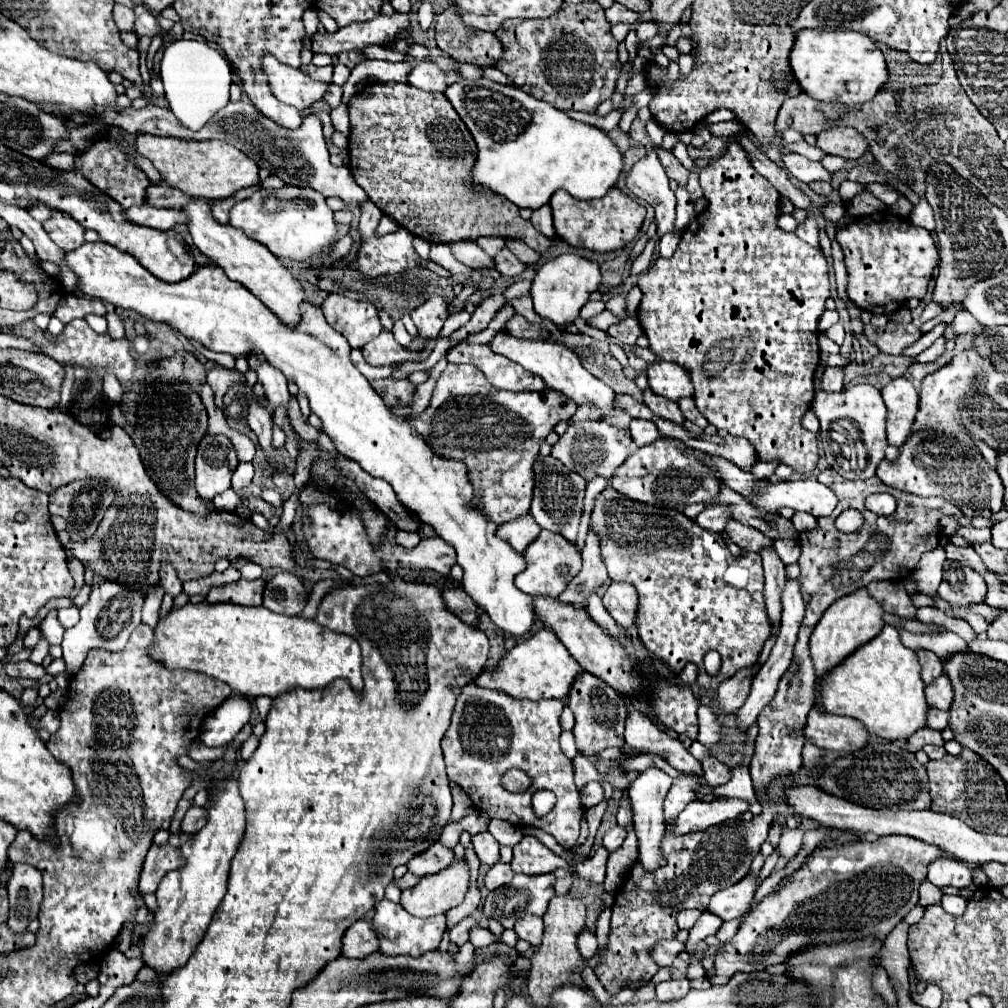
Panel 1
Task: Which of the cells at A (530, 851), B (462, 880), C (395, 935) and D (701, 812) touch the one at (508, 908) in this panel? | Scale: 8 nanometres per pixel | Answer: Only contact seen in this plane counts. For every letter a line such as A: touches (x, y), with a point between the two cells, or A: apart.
A: touches (534, 874)
B: apart
C: apart
D: apart

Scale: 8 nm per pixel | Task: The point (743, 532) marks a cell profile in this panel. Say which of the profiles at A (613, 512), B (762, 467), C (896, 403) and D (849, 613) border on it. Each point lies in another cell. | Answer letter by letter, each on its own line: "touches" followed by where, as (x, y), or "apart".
A: touches (752, 551)
B: apart
C: apart
D: apart

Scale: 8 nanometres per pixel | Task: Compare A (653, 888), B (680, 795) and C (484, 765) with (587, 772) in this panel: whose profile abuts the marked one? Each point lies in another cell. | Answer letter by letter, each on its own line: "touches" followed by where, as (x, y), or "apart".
A: apart
B: apart
C: touches (573, 776)

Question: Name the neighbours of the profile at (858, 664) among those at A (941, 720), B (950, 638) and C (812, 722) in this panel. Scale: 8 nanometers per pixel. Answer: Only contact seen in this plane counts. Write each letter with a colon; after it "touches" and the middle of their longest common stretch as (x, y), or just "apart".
A: touches (925, 716)
B: touches (904, 644)
C: touches (848, 717)

